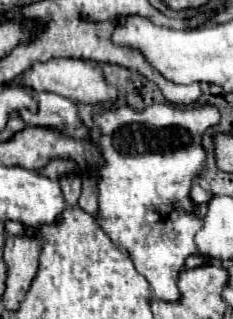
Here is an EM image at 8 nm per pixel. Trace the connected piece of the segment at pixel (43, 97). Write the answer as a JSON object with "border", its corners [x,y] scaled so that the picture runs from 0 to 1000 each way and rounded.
{"border":[[[129,282],[146,313],[163,320],[155,345],[86,345],[86,370],[103,370],[129,395],[206,395],[249,401],[258,414],[318,426],[318,433],[369,433],[378,408],[335,370],[326,326],[275,301],[223,295],[223,288],[155,288]]]}

